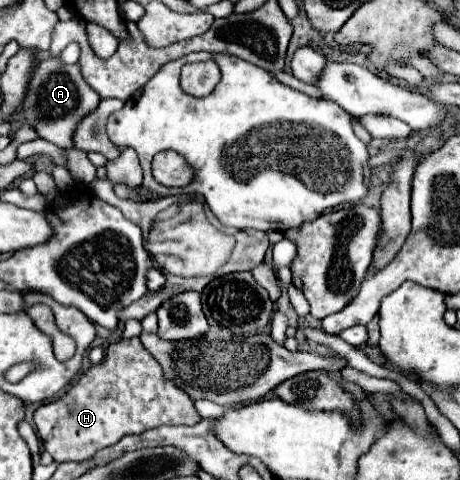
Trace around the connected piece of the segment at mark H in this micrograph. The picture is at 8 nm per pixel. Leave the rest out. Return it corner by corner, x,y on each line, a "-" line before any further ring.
139,338
109,344
107,356
101,364
85,370
77,384
59,400
43,404
35,410
35,426
39,438
43,442
43,448
53,456
55,462
83,462
89,460
97,450
113,446
127,434
141,434
157,426
193,426
199,420
201,416
193,408
189,394
179,390
175,382
169,382
169,378
165,378
159,362
147,350
143,350

